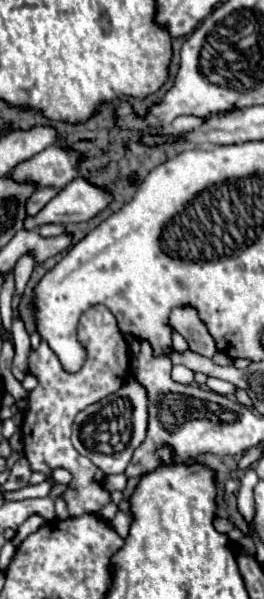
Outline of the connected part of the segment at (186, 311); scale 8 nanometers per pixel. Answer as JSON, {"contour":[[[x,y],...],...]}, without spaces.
{"contour":[[[184,305],[184,307],[174,307],[170,313],[170,325],[188,341],[190,349],[204,355],[204,357],[214,357],[216,355],[216,343],[204,327],[204,321],[198,317],[196,307]]]}

